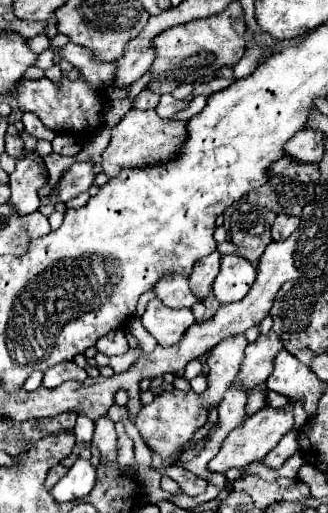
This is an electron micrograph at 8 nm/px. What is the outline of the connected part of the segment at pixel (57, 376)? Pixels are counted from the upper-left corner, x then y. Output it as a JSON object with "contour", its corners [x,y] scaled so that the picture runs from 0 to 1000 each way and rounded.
{"contour":[[[189,704],[165,715],[152,715],[140,727],[134,727],[134,739],[128,739],[128,750],[159,758],[159,754],[177,754],[183,747],[195,743],[256,743],[268,731],[256,719],[244,719],[226,704]]]}

